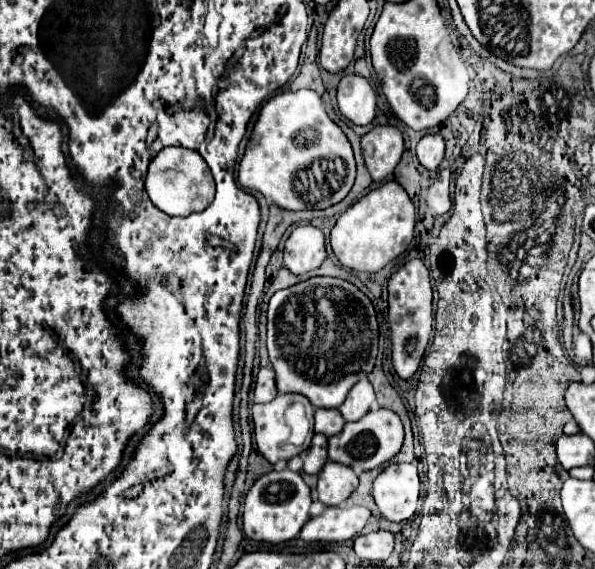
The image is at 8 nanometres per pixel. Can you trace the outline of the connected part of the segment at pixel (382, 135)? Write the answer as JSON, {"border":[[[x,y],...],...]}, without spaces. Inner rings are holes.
{"border":[[[375,125],[361,137],[365,165],[373,181],[381,183],[397,167],[403,153],[403,133],[393,125]]]}

